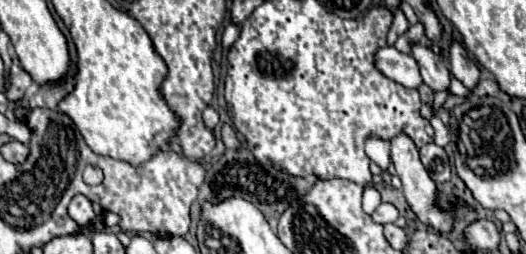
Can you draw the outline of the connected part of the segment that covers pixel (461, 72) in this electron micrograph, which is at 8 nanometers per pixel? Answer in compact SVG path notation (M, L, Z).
M456 42L450 46L450 72L466 88L474 88L478 84L478 80L480 80L480 70L478 70L476 62L470 60L464 46L460 46Z

